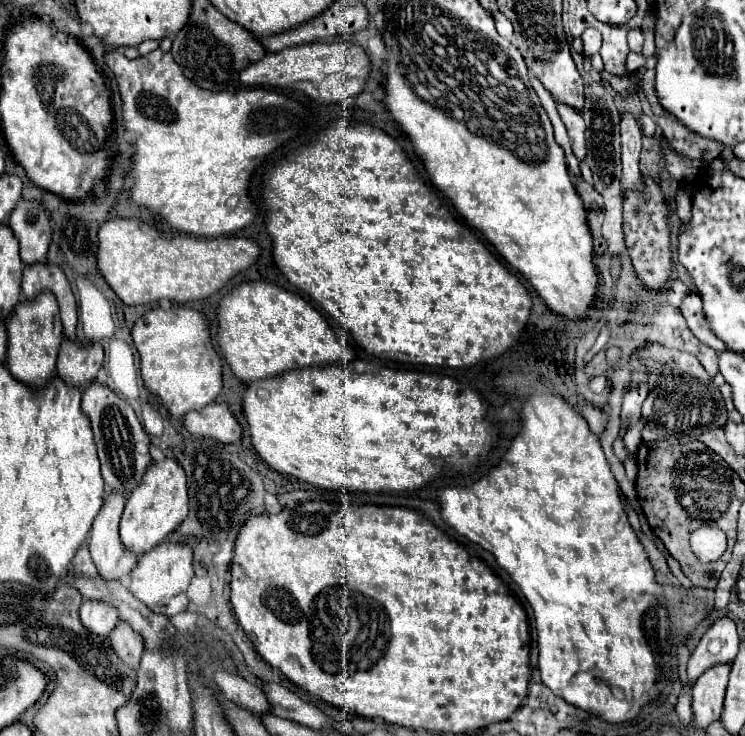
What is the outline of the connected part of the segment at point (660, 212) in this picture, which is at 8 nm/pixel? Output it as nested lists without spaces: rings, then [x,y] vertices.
[[[644,179],[646,191],[642,195],[644,203],[640,207],[640,193],[626,193],[624,197],[624,235],[626,245],[636,267],[638,277],[654,291],[662,291],[670,279],[672,253],[670,253],[670,229],[668,229],[668,209],[660,187],[652,179]]]

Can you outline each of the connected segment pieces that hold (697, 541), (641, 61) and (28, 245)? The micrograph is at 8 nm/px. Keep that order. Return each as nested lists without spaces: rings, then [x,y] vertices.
[[[700,527],[692,533],[690,543],[700,561],[716,561],[726,551],[726,535],[716,527]]]
[[[630,53],[628,59],[626,59],[626,69],[628,69],[628,71],[634,71],[634,69],[640,69],[640,67],[654,69],[654,59],[644,59],[642,55],[634,55],[634,53]]]
[[[20,201],[20,205],[16,205],[12,211],[8,225],[18,239],[22,263],[44,263],[50,243],[50,219],[44,207],[36,201]]]

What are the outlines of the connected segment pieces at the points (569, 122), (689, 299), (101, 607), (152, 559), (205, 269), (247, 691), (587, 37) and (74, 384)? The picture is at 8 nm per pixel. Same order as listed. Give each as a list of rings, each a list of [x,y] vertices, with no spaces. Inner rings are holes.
[[[554,97],[554,101],[556,101],[556,109],[558,109],[558,113],[560,113],[560,117],[562,117],[562,121],[564,121],[566,129],[568,129],[568,135],[570,135],[570,141],[572,141],[574,155],[576,155],[578,159],[584,159],[584,153],[586,153],[586,139],[584,139],[584,129],[586,129],[586,127],[584,127],[582,113],[580,113],[578,109],[574,109],[574,107],[568,107],[566,103],[558,101],[556,97]]]
[[[690,291],[690,293],[682,299],[680,313],[684,315],[690,331],[692,331],[702,343],[706,343],[708,347],[712,347],[712,349],[716,349],[716,351],[724,351],[724,349],[726,349],[726,345],[708,329],[708,323],[704,321],[704,313],[702,313],[702,301],[700,301],[700,297],[698,297],[694,291]]]
[[[84,601],[80,607],[80,621],[88,633],[98,635],[100,639],[108,639],[118,625],[116,609],[108,609],[108,605],[100,601]]]
[[[166,541],[160,549],[148,553],[148,557],[140,557],[136,569],[130,577],[130,593],[148,605],[152,611],[158,611],[166,617],[174,617],[176,613],[186,611],[188,607],[188,585],[194,577],[192,569],[192,549],[188,545],[174,545]]]
[[[108,219],[98,229],[96,265],[110,289],[124,305],[148,305],[160,299],[184,305],[216,293],[230,277],[248,269],[260,247],[244,237],[196,239],[180,233],[162,233],[134,219]]]
[[[216,669],[214,681],[226,693],[226,697],[230,697],[234,703],[248,709],[250,713],[260,715],[260,713],[268,711],[268,703],[266,703],[266,697],[262,695],[262,691],[258,691],[256,685],[248,683],[240,675],[232,675],[232,673],[224,673],[222,669]]]
[[[586,29],[581,35],[582,43],[584,43],[584,61],[592,61],[592,55],[600,51],[602,45],[602,36],[596,29]]]
[[[62,341],[58,353],[58,375],[72,389],[84,391],[92,381],[96,381],[98,371],[104,365],[104,351],[100,345],[82,347],[72,341]]]

